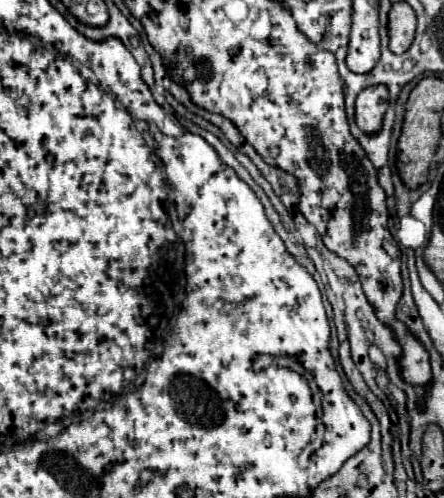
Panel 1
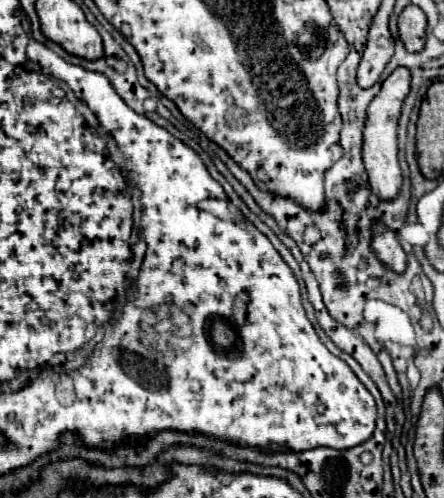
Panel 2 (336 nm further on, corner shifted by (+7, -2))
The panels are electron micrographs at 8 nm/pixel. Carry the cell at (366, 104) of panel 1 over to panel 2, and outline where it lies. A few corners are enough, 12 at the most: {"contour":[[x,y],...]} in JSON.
{"contour":[[396,68],[368,108],[364,166],[378,200],[402,186],[398,118],[410,70]]}

